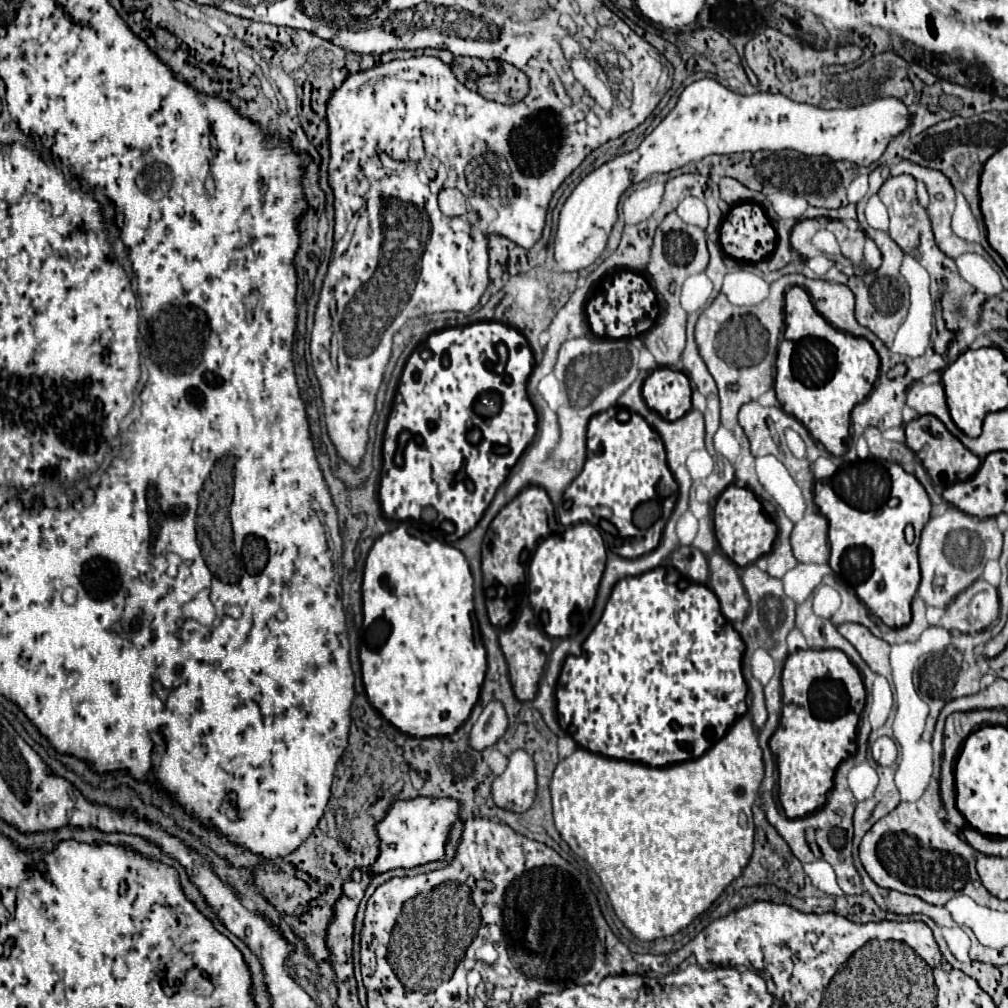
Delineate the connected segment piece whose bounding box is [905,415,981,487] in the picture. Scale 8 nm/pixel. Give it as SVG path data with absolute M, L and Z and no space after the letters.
M921 415L921 417L913 419L911 423L905 425L905 437L907 437L905 445L919 457L919 461L927 469L929 477L933 479L933 483L939 487L949 487L957 481L965 481L965 479L973 477L981 465L979 457L973 455L969 449L965 449L963 443L957 437L953 437L937 417Z

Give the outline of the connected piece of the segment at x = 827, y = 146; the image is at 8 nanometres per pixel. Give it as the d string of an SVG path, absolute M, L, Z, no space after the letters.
M699 79L693 81L683 89L679 95L677 105L669 111L669 115L643 139L643 143L625 155L619 155L595 171L591 171L587 177L581 179L581 183L573 189L569 199L565 201L561 213L559 213L559 223L557 223L557 235L555 235L555 263L557 271L579 271L589 267L605 249L607 237L613 229L613 223L617 221L617 203L619 197L623 195L625 189L629 189L631 183L641 183L643 179L655 175L655 173L669 173L675 171L691 161L699 161L707 155L727 155L727 153L741 153L741 151L759 151L759 149L769 149L769 151L781 151L781 149L793 149L803 155L827 155L833 161L849 161L861 167L867 167L875 163L887 145L903 133L911 125L913 115L909 113L907 105L895 97L883 97L875 99L867 105L859 105L853 109L831 109L825 111L821 107L813 107L807 103L795 103L787 99L785 95L773 95L773 93L755 93L755 95L739 95L729 91L727 87L719 85L715 79Z

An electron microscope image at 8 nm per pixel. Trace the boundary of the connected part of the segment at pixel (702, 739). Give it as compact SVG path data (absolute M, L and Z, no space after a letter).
M657 567L657 569L647 571L643 575L625 577L613 587L611 597L605 605L603 617L599 619L599 623L595 625L591 635L581 645L581 655L577 655L577 657L569 655L565 659L563 671L557 681L557 691L555 691L559 725L563 731L573 731L571 737L579 747L583 747L591 753L609 757L609 759L637 761L637 763L645 763L651 767L663 767L663 765L681 763L687 759L701 757L711 745L715 745L727 733L727 729L735 723L735 719L747 711L747 705L745 705L747 685L741 675L743 651L745 651L745 643L741 641L741 637L733 629L733 625L721 615L719 601L709 587L691 585L691 581L687 581L685 577L679 577L679 573L675 573L675 569L671 569L671 567Z

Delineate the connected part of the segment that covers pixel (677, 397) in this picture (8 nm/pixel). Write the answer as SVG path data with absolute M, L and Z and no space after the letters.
M655 369L643 383L643 399L665 421L677 421L691 409L689 379L675 369Z

